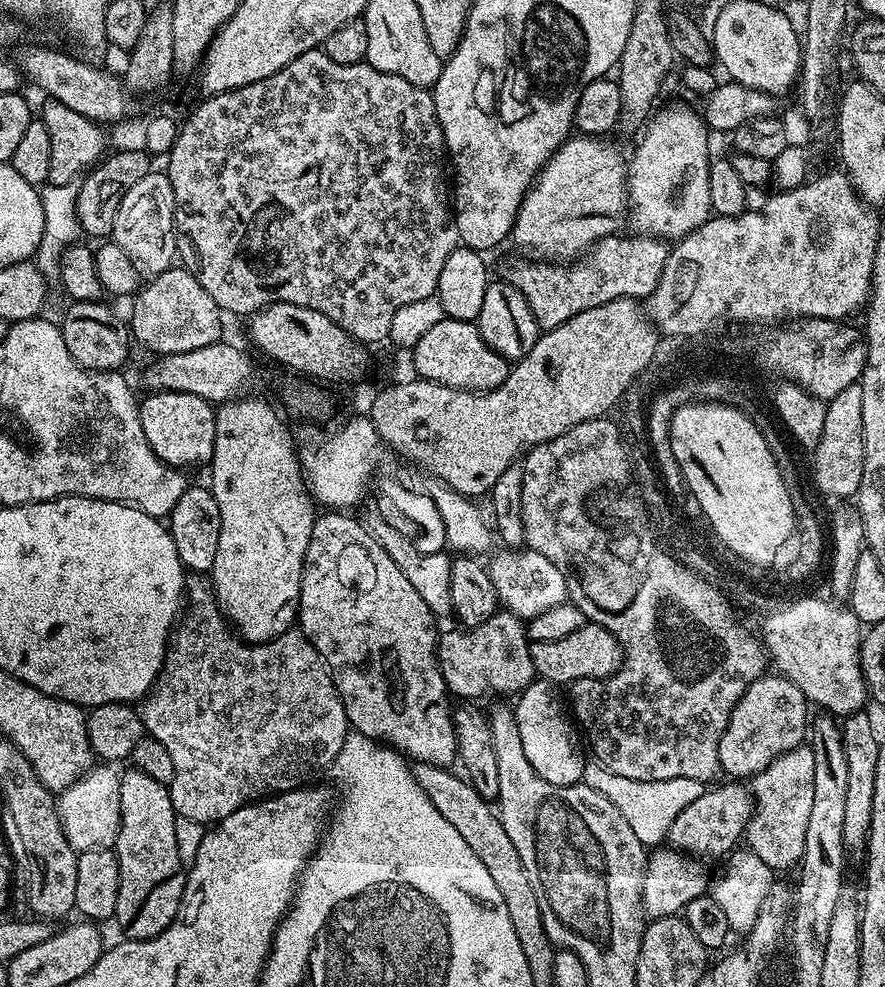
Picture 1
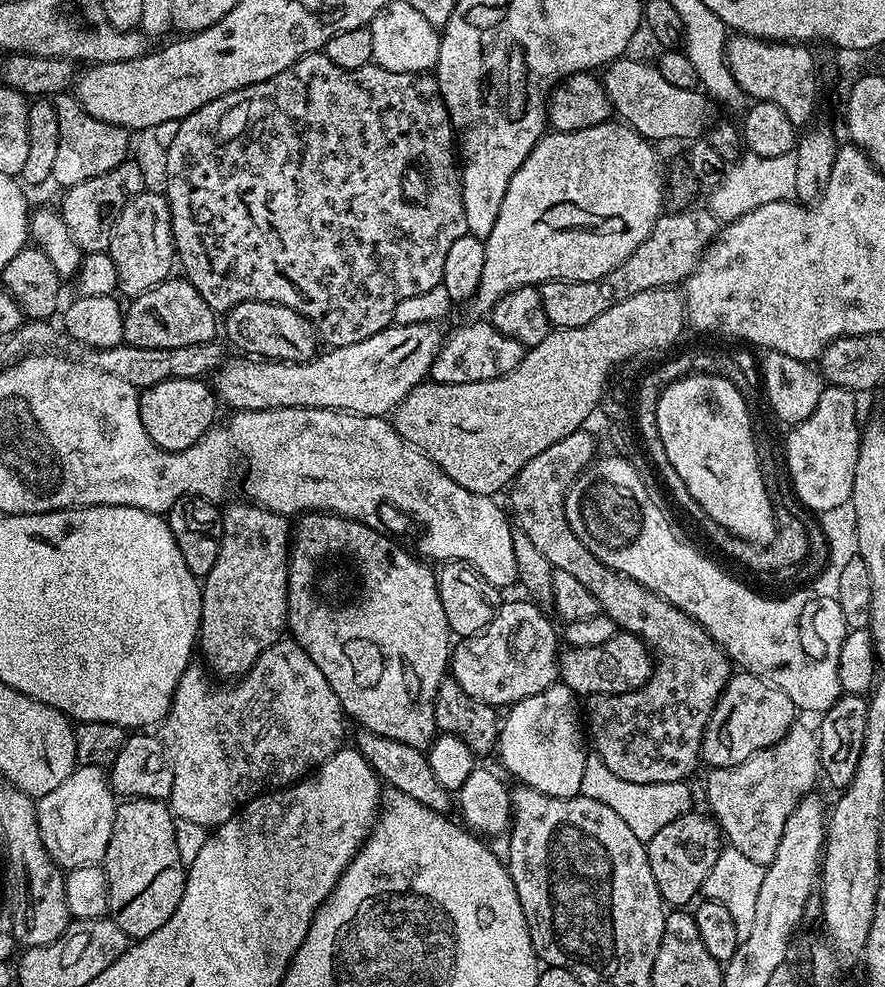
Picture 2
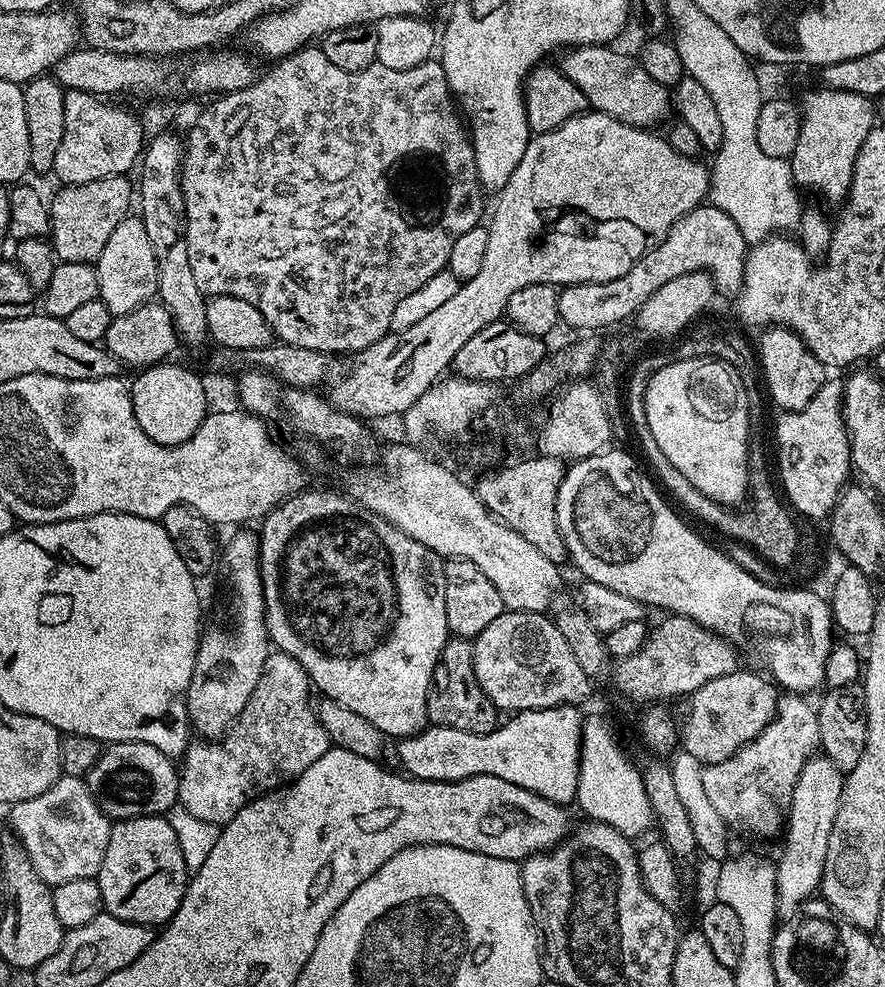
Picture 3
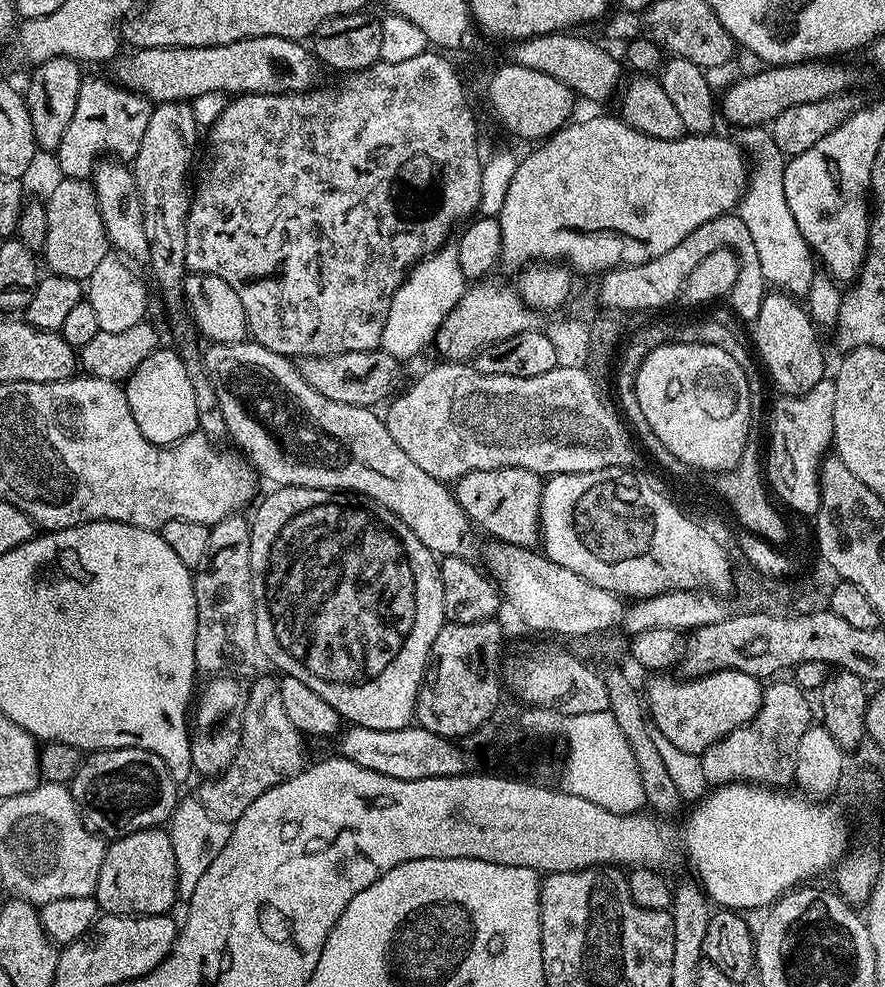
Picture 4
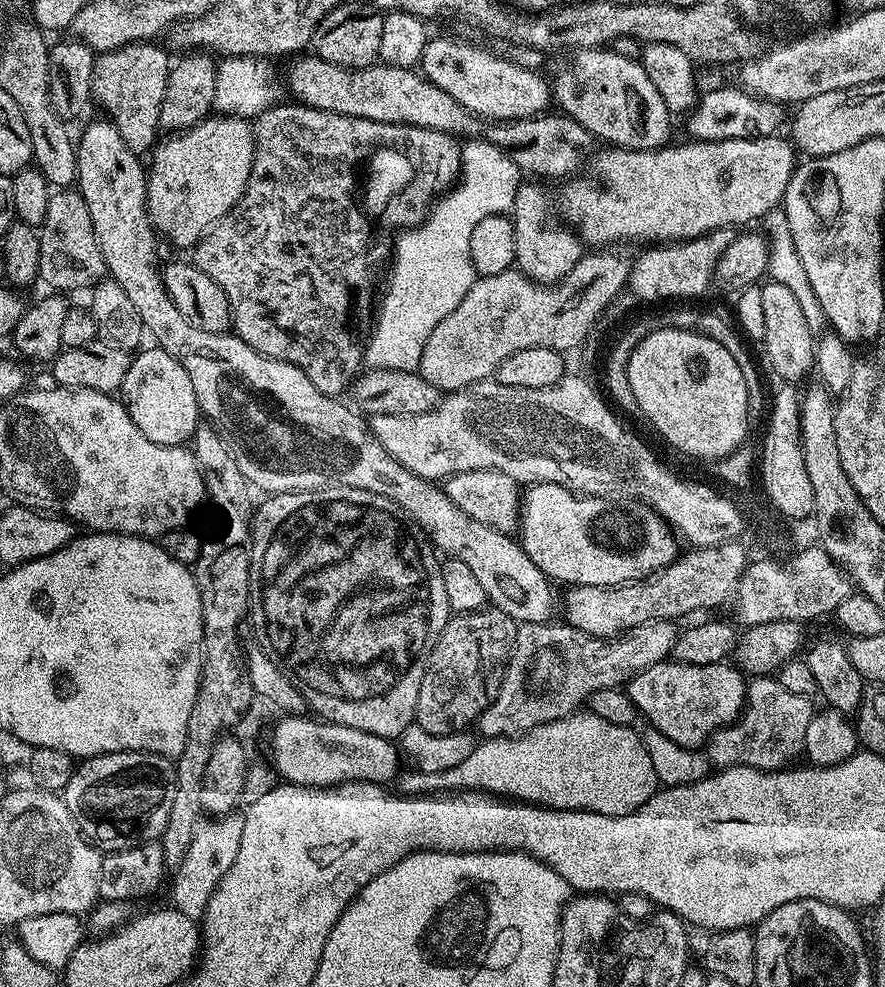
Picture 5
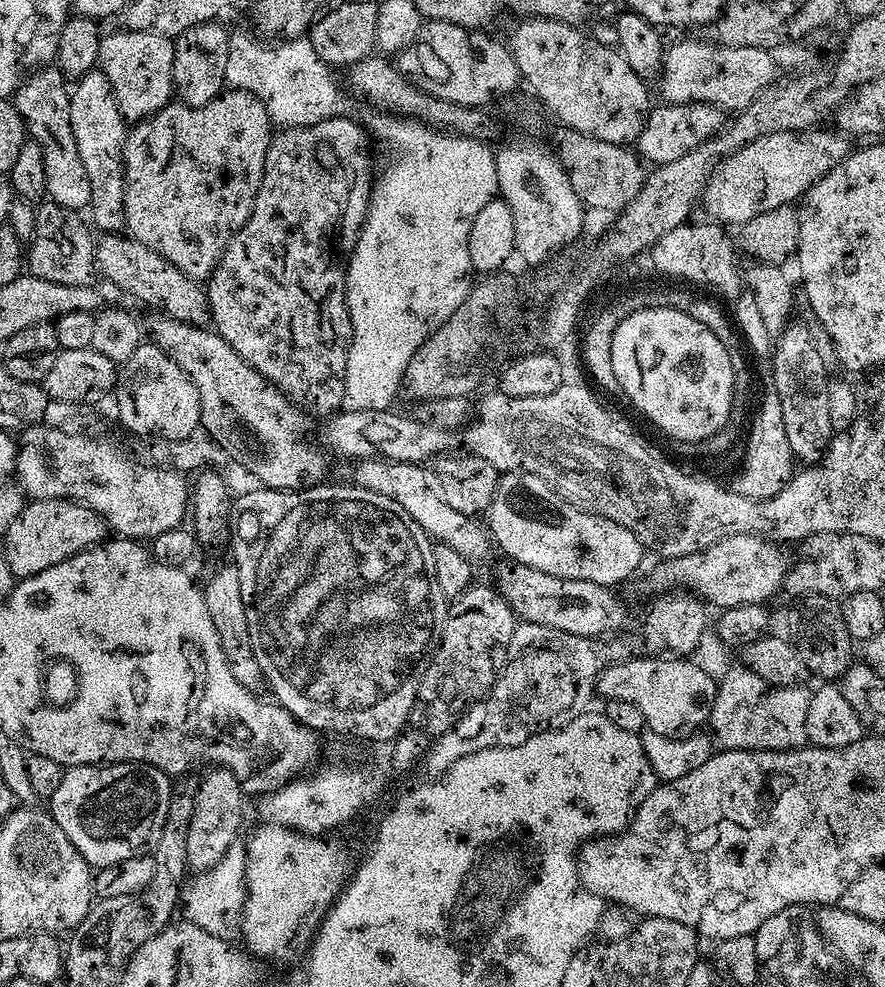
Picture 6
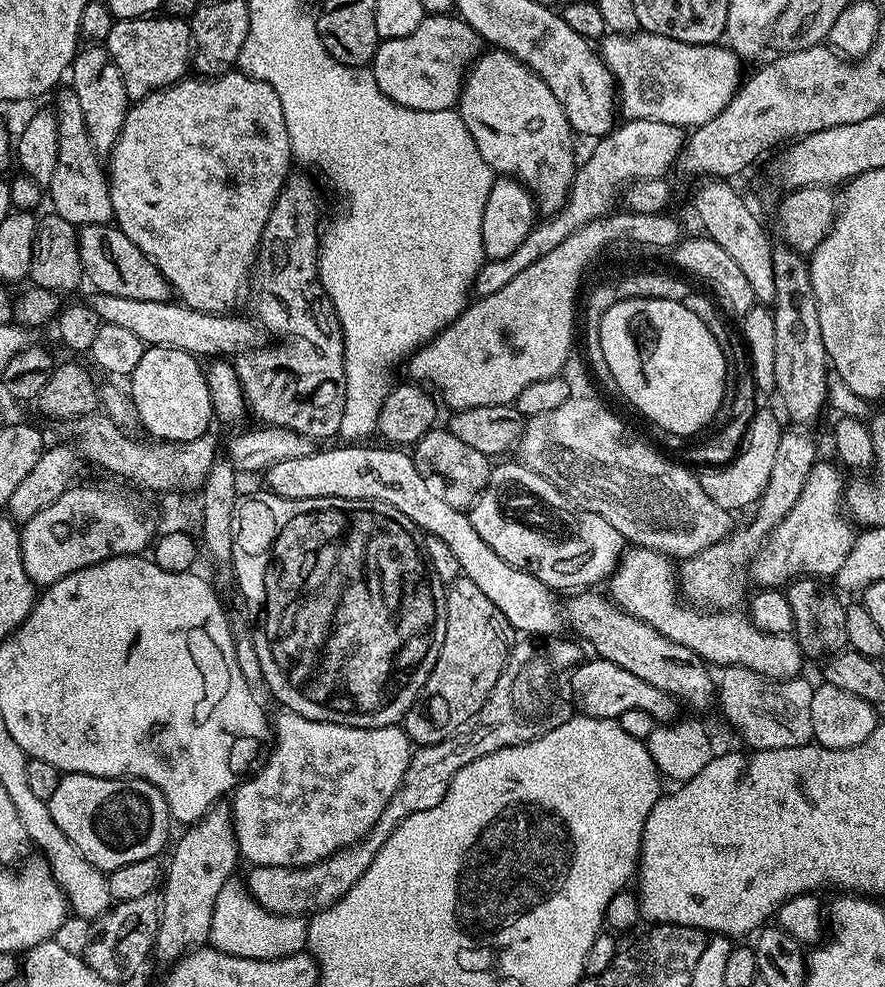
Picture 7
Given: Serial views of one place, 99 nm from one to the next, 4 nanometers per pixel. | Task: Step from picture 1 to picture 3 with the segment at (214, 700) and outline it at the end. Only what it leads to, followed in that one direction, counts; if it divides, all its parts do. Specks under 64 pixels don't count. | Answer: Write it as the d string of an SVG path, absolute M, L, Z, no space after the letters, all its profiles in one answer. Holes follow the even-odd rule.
M269 651L258 686L254 686L239 720L218 742L189 743L178 764L179 807L190 810L202 822L223 826L249 800L298 779L329 747L326 730L316 717L314 689L306 670L290 654Z

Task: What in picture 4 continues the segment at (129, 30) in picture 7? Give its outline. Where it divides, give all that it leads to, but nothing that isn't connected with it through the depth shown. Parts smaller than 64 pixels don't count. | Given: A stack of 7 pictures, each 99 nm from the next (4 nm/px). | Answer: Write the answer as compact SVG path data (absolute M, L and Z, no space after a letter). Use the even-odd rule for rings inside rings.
M85 75L78 86L74 118L70 118L70 126L66 126L66 134L62 134L62 142L54 153L54 159L60 163L64 171L61 173L67 179L88 180L98 161L104 157L131 162L138 154L138 146L142 146L153 105L140 93L108 80Z

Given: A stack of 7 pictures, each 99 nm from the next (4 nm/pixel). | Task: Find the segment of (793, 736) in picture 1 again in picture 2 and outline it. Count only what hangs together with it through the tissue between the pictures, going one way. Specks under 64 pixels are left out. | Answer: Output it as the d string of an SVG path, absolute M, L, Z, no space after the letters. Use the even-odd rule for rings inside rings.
M751 672L739 675L729 679L704 728L700 758L709 769L733 768L746 762L758 750L774 746L797 723L798 710L782 690Z

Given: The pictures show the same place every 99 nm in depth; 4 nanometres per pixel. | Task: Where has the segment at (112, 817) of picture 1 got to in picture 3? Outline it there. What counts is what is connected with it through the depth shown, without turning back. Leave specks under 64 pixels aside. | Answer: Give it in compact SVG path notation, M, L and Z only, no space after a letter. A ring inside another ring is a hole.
M61 775L46 794L11 805L10 812L11 831L26 850L34 870L38 870L48 885L74 882L78 878L91 880L100 873L113 821L97 806L96 799L81 777Z

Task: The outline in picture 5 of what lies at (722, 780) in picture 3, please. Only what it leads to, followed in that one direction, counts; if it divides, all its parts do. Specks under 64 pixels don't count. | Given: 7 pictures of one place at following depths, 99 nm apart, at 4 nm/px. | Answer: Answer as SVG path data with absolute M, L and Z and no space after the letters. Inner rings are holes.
M771 675L752 676L747 681L748 693L744 695L744 711L737 720L731 724L725 724L723 728L716 729L706 741L706 755L709 761L717 769L729 767L734 764L746 764L750 768L762 768L765 770L780 770L785 767L797 755L804 751L804 739L806 738L806 726L810 726L810 718L814 714L812 700L802 694L790 694L786 686L780 684L779 679Z

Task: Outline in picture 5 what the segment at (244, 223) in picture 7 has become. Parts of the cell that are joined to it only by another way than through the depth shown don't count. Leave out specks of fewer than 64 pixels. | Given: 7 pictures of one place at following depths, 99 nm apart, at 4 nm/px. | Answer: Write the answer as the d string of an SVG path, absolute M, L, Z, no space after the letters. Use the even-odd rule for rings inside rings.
M223 114L209 115L192 128L185 128L179 134L169 136L172 136L169 140L161 139L151 149L152 161L147 161L146 164L148 221L174 247L192 250L200 243L205 232L216 221L227 216L242 198L248 185L248 175L252 173L256 141L252 139L252 124L247 119Z

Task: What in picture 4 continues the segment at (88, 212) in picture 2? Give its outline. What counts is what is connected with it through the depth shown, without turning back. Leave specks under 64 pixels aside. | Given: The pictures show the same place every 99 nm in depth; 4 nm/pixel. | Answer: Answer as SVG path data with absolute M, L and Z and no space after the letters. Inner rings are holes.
M60 178L60 181L53 186L52 193L46 196L44 209L46 210L46 242L42 260L46 268L48 263L47 271L53 276L74 278L81 282L87 281L88 277L94 274L94 270L98 270L98 262L102 262L102 258L110 252L108 235L104 229L102 214L98 210L96 191L88 180Z

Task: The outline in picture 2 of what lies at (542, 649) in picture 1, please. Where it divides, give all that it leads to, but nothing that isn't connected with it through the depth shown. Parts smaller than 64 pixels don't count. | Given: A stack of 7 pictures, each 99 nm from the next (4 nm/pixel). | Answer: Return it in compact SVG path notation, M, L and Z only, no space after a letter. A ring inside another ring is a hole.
M617 631L614 638L598 646L568 648L559 657L559 679L577 697L613 696L619 692L632 692L640 688L652 676L654 661L644 641L633 632Z

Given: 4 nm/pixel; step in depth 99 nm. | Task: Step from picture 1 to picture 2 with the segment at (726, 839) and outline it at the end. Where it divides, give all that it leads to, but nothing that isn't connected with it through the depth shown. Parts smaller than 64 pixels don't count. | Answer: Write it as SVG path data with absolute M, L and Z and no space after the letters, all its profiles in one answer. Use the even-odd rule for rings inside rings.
M689 810L674 818L674 822L662 826L654 838L647 840L646 847L650 874L654 874L654 882L658 882L660 897L665 905L680 910L701 895L706 874L710 874L710 866L718 862L718 854L722 851L722 833L711 815L703 816L700 812Z

